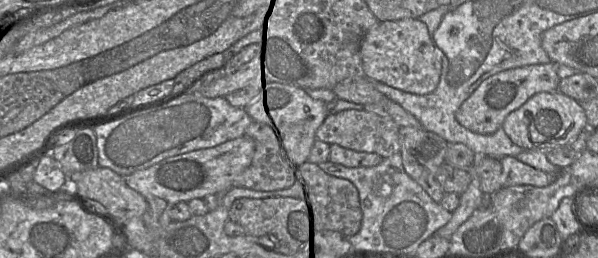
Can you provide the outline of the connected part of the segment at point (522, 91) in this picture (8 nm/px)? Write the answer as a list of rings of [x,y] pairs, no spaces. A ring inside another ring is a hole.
[[[552,61],[546,64],[534,64],[501,71],[494,74],[476,88],[456,111],[457,122],[466,129],[483,135],[494,133],[500,127],[509,113],[522,106],[530,97],[540,92],[556,92],[560,78],[556,64]]]

